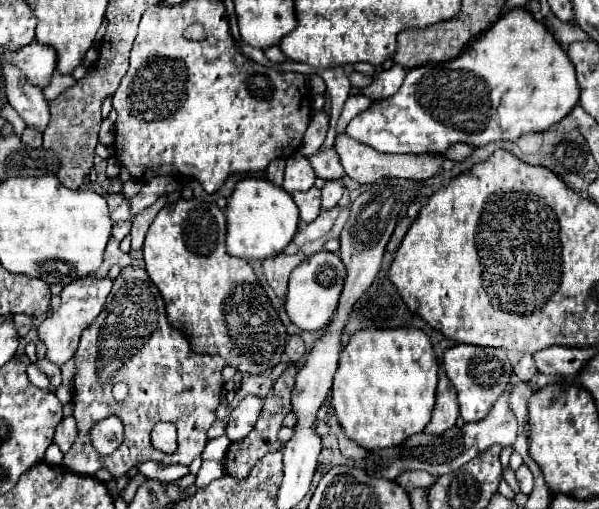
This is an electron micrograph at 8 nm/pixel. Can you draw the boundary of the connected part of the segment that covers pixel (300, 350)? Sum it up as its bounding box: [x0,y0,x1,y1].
[285,336,305,364]

